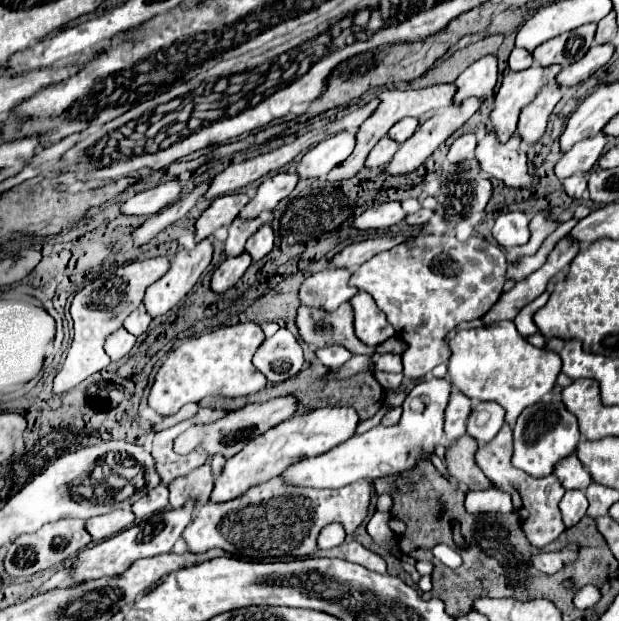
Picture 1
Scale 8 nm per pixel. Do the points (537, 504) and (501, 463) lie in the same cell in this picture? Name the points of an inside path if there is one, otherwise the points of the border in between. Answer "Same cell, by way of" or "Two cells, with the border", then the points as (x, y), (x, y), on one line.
Same cell, by way of (520, 483)

